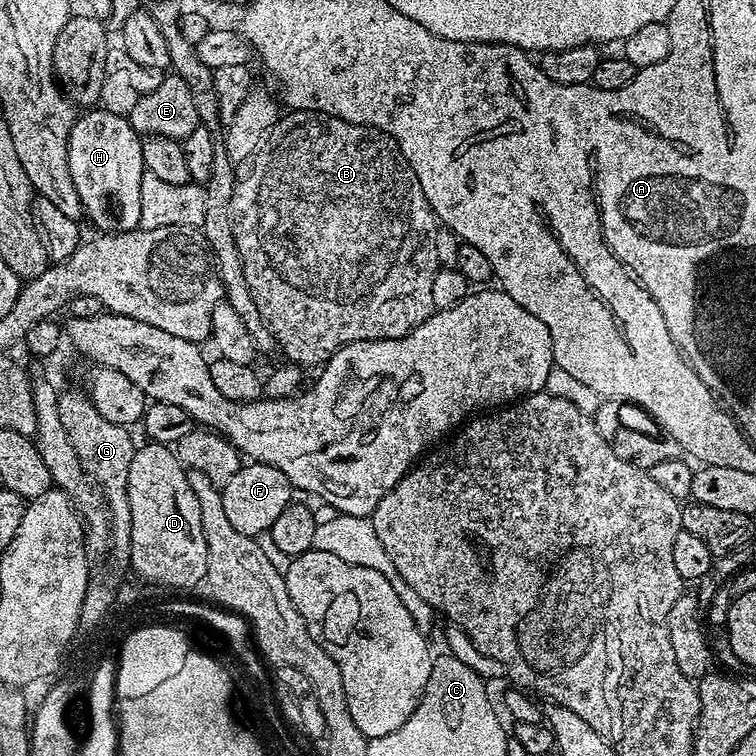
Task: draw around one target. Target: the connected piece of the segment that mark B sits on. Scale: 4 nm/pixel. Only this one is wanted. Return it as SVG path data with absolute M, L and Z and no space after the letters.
M293 111L288 115L292 116L284 114L279 117L272 127L268 141L247 165L248 173L241 175L234 186L234 242L242 258L242 270L246 286L250 286L250 298L254 298L254 306L258 306L258 314L271 330L279 351L284 351L288 355L285 357L293 364L322 366L342 346L363 340L402 338L432 315L434 307L431 302L431 282L438 269L435 237L438 220L432 213L414 170L404 160L395 139L387 131L372 128L369 124L351 124L337 116L329 116L326 112Z

